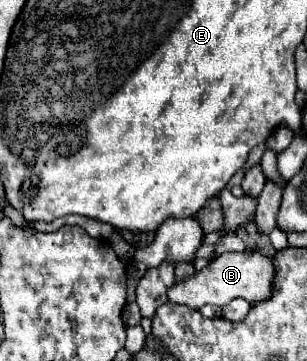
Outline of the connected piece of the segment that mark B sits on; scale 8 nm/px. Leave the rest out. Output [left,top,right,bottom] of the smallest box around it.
[169,251,275,307]

